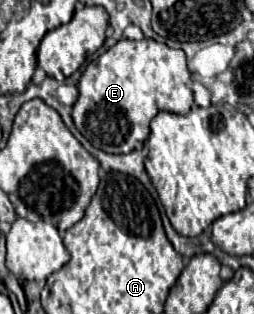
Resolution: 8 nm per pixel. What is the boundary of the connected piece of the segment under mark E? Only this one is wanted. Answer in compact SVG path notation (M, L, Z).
M122 38L108 52L92 60L78 82L78 90L80 90L80 96L72 110L74 124L80 130L80 134L90 140L94 148L100 148L108 154L128 154L132 150L142 150L150 134L150 122L158 112L166 110L174 114L188 114L190 108L194 106L192 76L186 68L184 52L168 48L166 44L160 44L148 38L138 42Z

